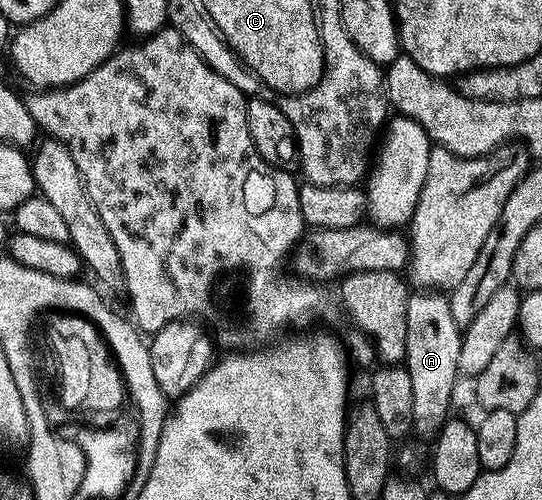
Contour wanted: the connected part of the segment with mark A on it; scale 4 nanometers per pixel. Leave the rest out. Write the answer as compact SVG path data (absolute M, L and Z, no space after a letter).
M419 290L408 295L405 326L405 367L413 385L411 427L414 435L434 438L449 419L447 411L451 408L455 380L460 379L457 354L461 354L461 330L457 322L453 322L450 299L435 290Z

